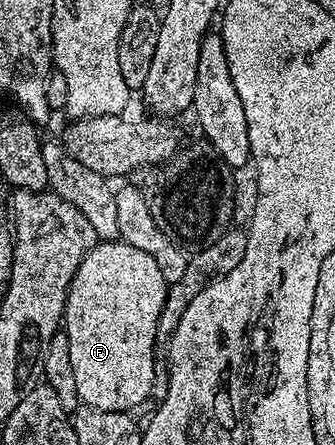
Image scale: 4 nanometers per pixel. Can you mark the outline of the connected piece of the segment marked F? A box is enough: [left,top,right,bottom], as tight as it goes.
[64,241,167,413]

